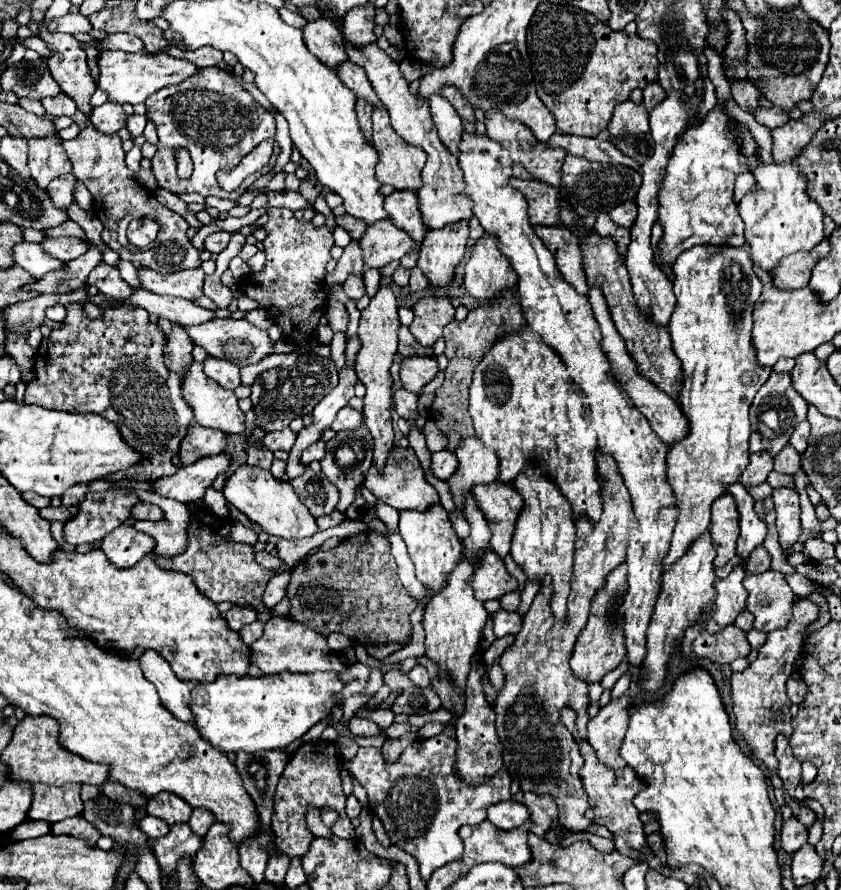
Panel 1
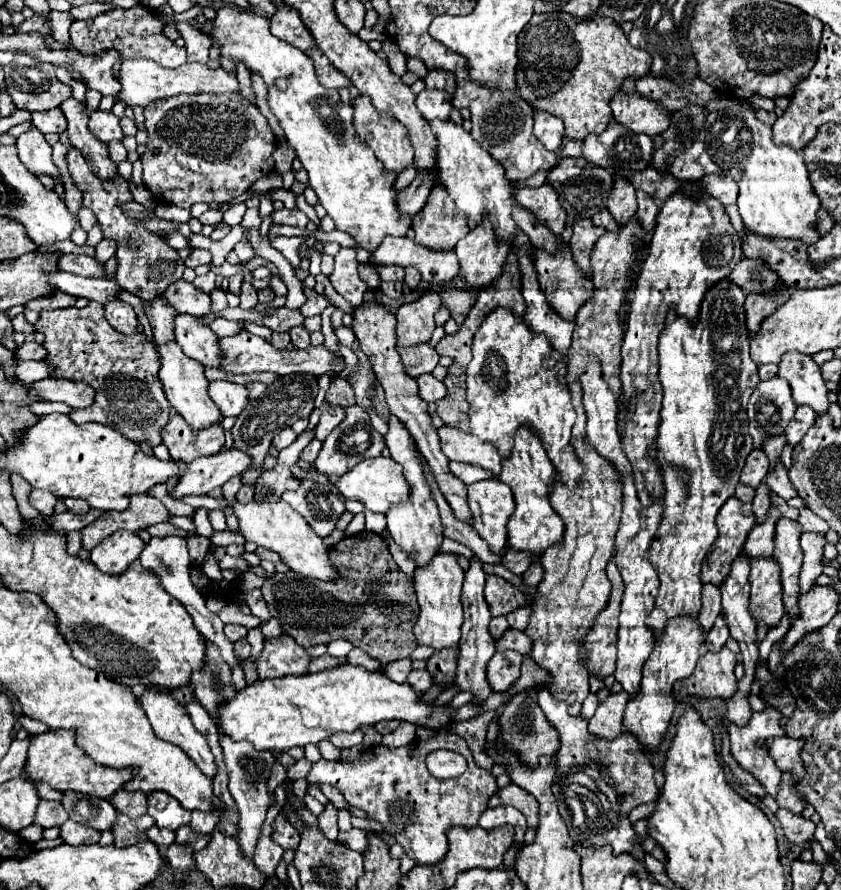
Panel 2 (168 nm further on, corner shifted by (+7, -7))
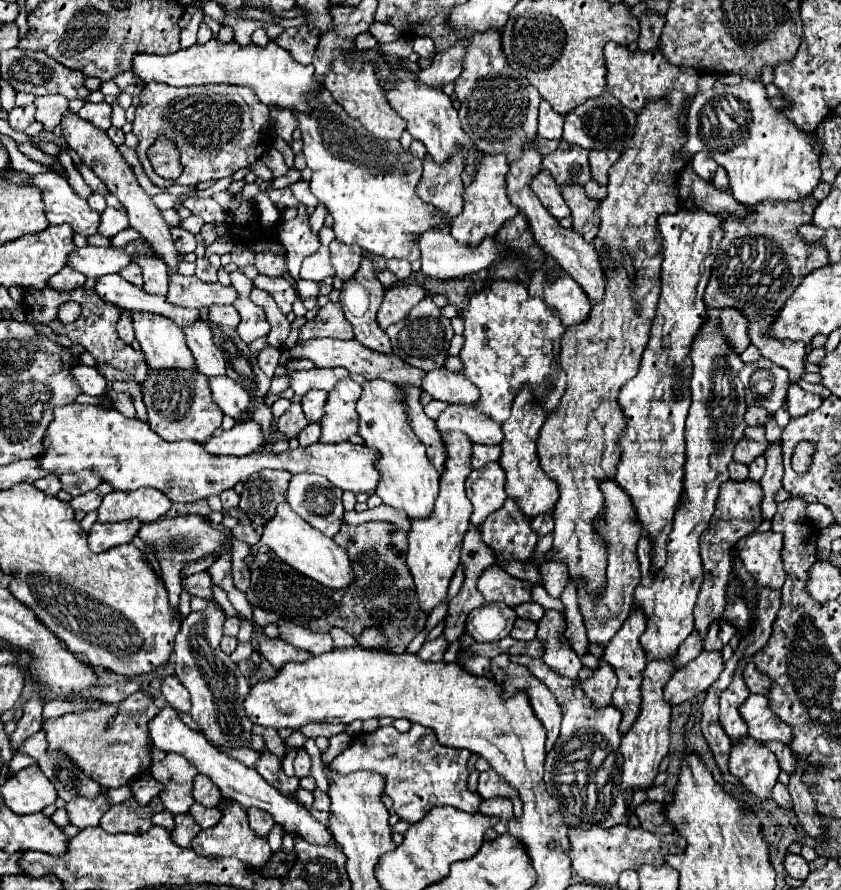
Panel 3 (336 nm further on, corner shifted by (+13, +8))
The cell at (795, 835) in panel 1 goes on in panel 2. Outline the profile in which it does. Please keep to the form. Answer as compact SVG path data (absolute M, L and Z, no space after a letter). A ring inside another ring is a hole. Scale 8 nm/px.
M779 807L777 819L783 825L787 839L793 841L793 843L801 845L801 843L809 841L813 837L813 833L815 833L815 823L811 819L805 819L805 817L801 817L801 815L797 815L797 813L789 811L789 809Z

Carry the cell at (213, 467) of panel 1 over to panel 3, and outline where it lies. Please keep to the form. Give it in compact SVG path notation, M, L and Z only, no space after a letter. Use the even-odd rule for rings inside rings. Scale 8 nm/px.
M255 420L237 422L231 430L225 430L221 436L213 436L203 448L209 454L233 454L233 456L247 456L255 452L263 444L261 430Z

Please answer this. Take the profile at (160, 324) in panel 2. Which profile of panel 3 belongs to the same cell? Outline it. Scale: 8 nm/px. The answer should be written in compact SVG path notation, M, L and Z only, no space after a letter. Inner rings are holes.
M149 258L149 260L141 260L141 268L143 268L143 290L149 294L157 294L157 296L167 296L167 264L161 258Z

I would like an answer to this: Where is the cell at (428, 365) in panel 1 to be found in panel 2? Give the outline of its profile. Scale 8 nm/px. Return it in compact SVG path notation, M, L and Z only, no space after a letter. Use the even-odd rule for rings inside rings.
M421 375L417 379L419 383L419 393L421 399L425 399L427 403L437 403L441 399L447 397L447 387L443 381L437 381L433 375Z

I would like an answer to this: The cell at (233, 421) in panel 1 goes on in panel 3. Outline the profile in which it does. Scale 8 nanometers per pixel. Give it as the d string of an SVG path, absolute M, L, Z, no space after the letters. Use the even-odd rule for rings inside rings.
M133 312L133 328L135 328L135 338L141 344L141 350L145 354L145 360L149 368L153 370L191 370L199 372L195 366L195 358L189 352L185 344L183 330L169 318L151 314L151 312Z

